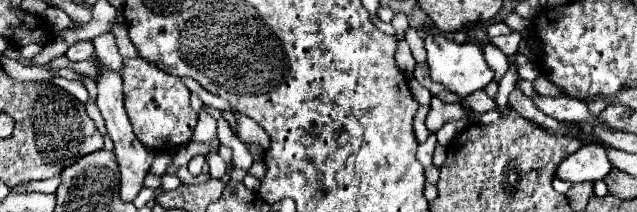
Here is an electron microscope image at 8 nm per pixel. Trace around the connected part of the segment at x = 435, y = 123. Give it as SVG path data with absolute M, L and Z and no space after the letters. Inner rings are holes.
M432 96L430 112L426 116L426 128L430 132L438 132L448 118L458 118L458 116L462 116L462 112L464 110L460 108L460 104L448 104L448 102L438 100L436 96Z

